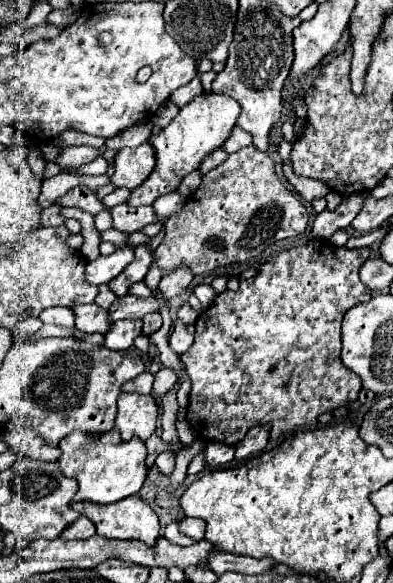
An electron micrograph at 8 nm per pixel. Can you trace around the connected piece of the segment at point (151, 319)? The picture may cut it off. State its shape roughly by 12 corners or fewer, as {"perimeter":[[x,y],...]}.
{"perimeter":[[158,313],[144,317],[142,335],[152,335],[162,325]]}

